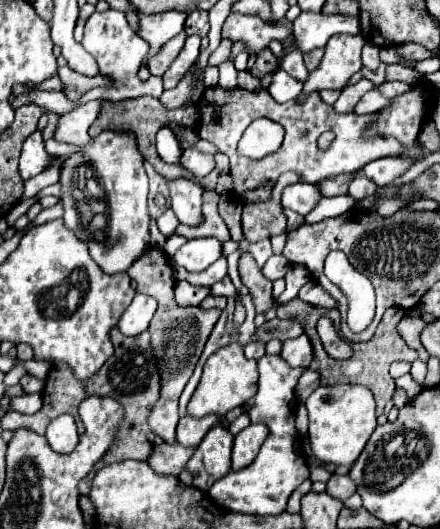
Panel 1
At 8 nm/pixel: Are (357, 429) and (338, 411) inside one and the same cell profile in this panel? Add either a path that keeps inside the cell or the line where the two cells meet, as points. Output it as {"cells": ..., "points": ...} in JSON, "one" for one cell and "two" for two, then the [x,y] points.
{"cells":"one","points":[[343,425]]}

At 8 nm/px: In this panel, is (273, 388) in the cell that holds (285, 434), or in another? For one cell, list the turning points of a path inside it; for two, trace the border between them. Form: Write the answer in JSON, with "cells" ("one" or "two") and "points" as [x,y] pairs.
{"cells":"one","points":[[278,412]]}

